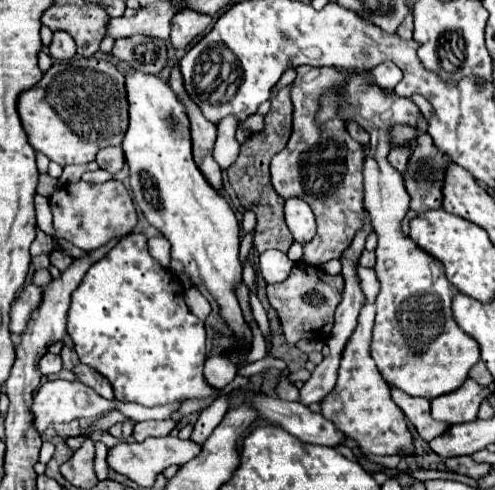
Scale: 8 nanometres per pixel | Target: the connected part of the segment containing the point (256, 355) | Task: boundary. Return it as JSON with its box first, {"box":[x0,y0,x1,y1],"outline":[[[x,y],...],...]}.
{"box":[246,325,268,363],"outline":[[[254,325],[254,341],[252,341],[252,349],[248,353],[248,361],[246,363],[252,363],[252,361],[258,361],[258,359],[264,359],[268,353],[266,353],[266,341],[258,329],[258,325]]]}

